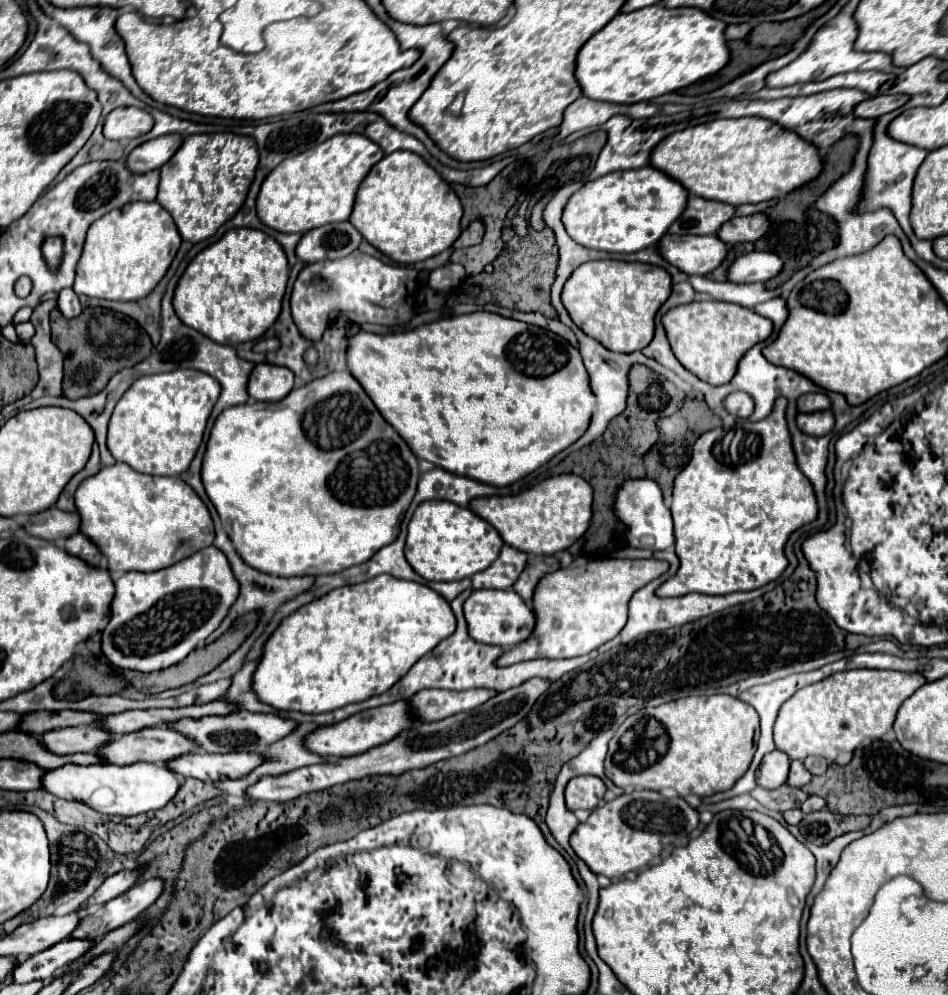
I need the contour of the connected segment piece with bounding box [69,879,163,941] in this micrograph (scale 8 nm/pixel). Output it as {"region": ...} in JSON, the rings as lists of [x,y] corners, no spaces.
{"region":[[[151,879],[151,881],[145,881],[143,885],[131,887],[129,891],[117,895],[113,901],[99,907],[97,911],[87,913],[79,921],[77,931],[69,935],[69,939],[89,937],[91,941],[99,941],[111,929],[117,929],[133,921],[135,917],[139,917],[139,913],[145,911],[159,897],[161,889],[163,889],[163,883],[159,879]]]}

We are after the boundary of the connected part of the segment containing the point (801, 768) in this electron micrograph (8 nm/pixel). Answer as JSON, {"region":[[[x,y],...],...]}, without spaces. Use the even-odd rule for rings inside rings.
{"region":[[[791,761],[791,773],[789,773],[789,779],[787,783],[793,785],[793,787],[803,787],[811,781],[811,773],[805,769],[805,765],[801,761]]]}

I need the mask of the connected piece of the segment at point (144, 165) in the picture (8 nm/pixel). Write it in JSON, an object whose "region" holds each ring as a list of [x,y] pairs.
{"region":[[[161,135],[157,139],[145,141],[129,153],[125,165],[135,175],[161,169],[161,165],[165,165],[165,161],[169,161],[169,157],[177,153],[177,149],[181,147],[181,141],[183,141],[181,135]]]}

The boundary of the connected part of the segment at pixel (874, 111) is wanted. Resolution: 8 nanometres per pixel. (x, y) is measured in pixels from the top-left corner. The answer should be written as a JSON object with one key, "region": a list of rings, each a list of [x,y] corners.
{"region":[[[877,95],[877,97],[861,101],[853,113],[863,119],[877,119],[889,111],[903,107],[907,103],[907,99],[909,99],[909,95]]]}

